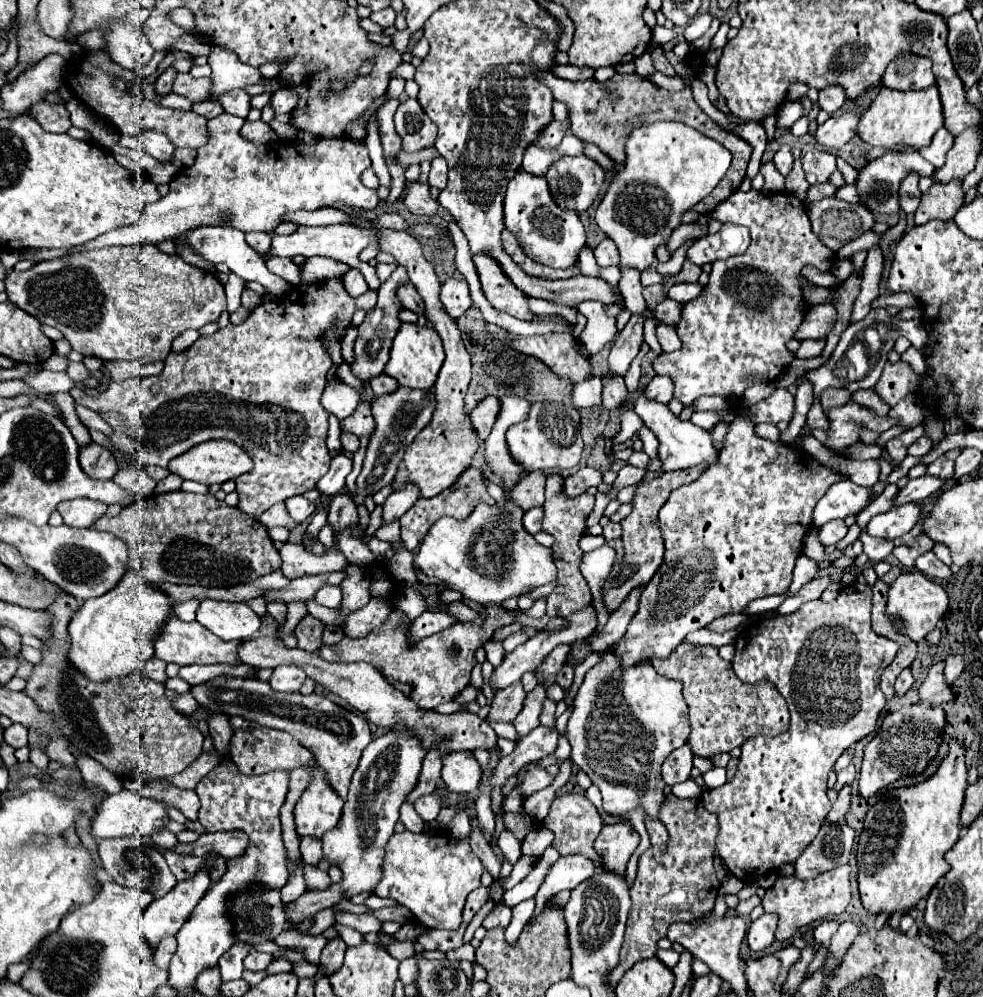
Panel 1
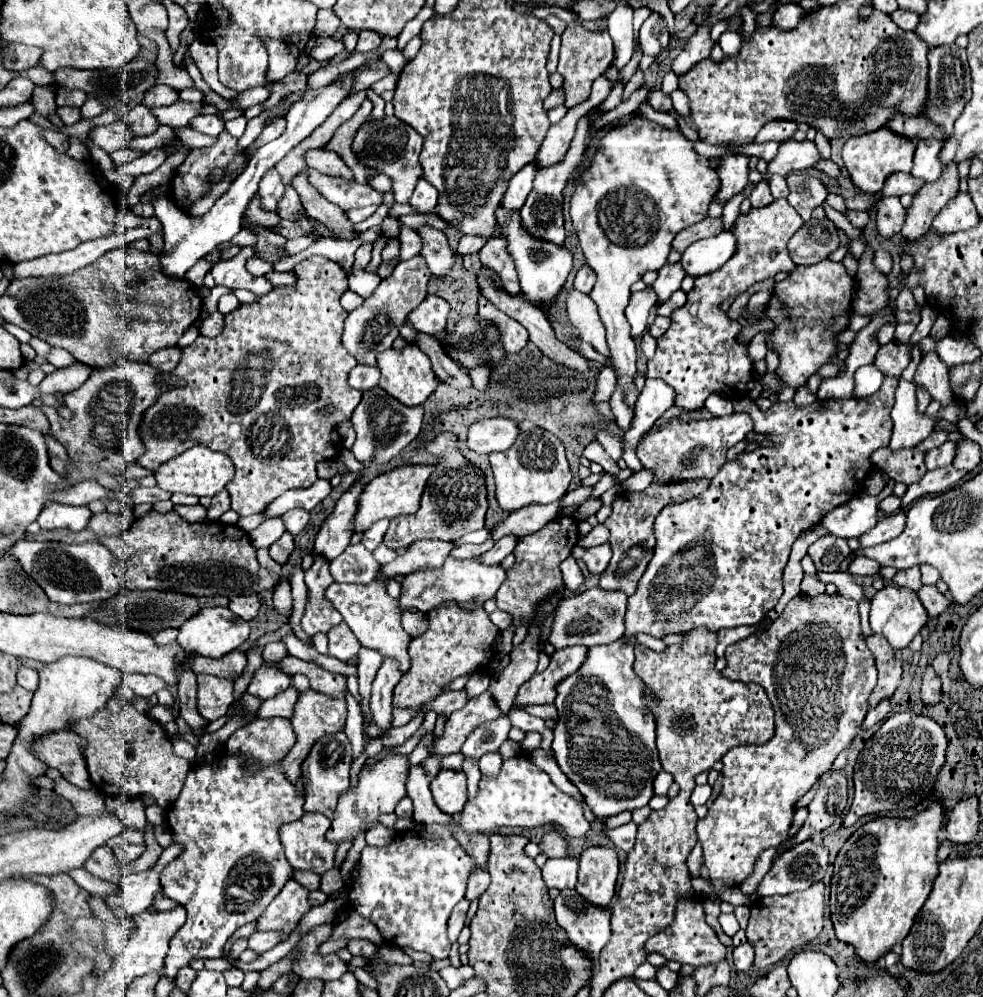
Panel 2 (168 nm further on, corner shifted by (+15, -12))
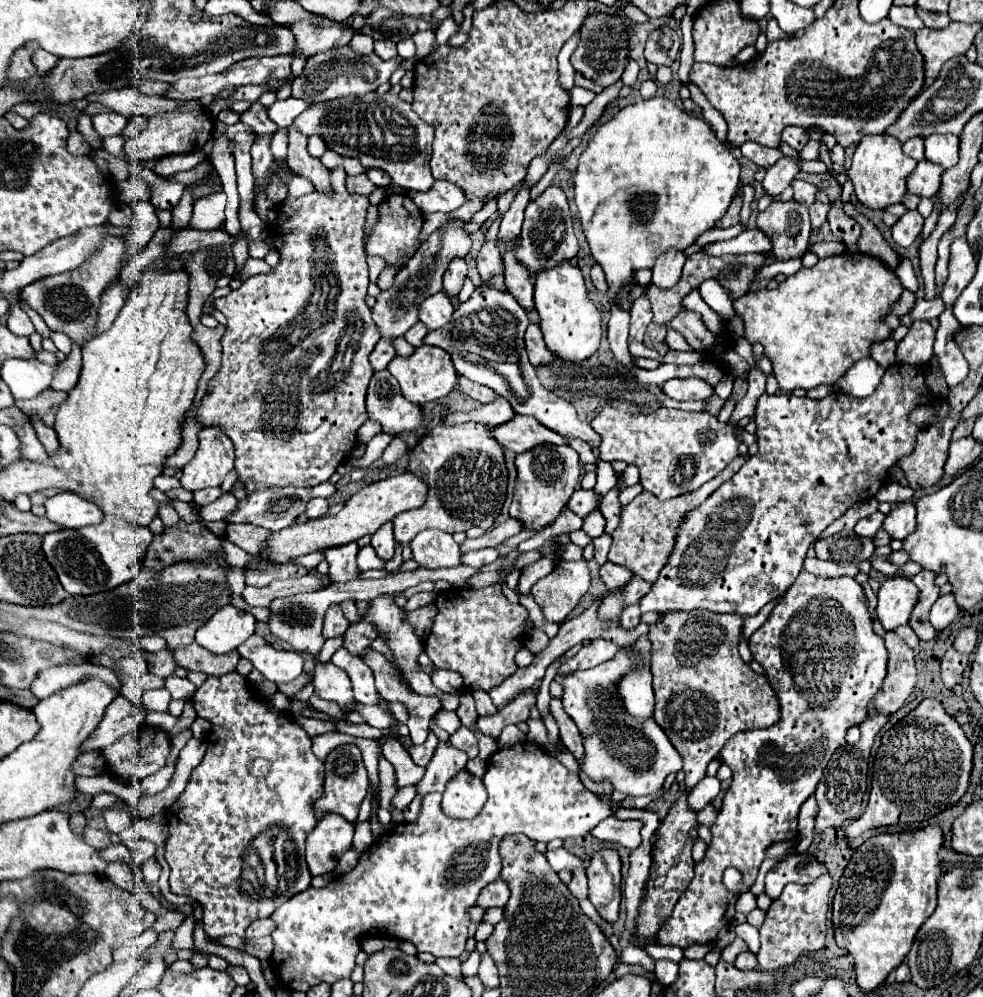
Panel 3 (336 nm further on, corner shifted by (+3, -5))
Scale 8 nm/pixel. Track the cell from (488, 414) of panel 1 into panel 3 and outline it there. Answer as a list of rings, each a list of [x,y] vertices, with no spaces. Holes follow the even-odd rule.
[[[515,415],[511,421],[493,427],[491,433],[497,443],[515,453],[529,451],[541,443],[557,443],[557,445],[565,443],[565,439],[559,433],[545,429],[545,425],[541,425],[535,417],[521,417],[521,415]]]

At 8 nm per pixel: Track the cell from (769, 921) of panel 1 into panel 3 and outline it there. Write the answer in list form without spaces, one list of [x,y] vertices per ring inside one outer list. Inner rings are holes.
[[[751,951],[741,953],[741,955],[737,957],[737,961],[735,961],[735,967],[737,967],[737,969],[741,969],[741,971],[757,969],[757,957],[755,957],[755,953],[751,953]]]

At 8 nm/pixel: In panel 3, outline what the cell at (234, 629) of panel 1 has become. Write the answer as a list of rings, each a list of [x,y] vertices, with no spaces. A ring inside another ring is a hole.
[[[231,603],[215,613],[195,633],[195,641],[211,653],[229,653],[237,649],[255,633],[255,617],[247,611],[233,607]]]

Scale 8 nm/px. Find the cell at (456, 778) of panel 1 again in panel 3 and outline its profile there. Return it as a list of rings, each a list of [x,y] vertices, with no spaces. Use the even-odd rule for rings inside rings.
[[[461,769],[461,773],[457,773],[449,781],[443,793],[441,807],[449,817],[471,819],[481,811],[485,801],[487,801],[487,791],[481,777],[475,777],[467,769]]]

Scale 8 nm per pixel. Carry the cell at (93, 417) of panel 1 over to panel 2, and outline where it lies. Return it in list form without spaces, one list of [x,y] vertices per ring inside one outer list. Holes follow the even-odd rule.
[[[132,464],[131,466],[127,466],[125,470],[123,471],[123,476],[125,478],[131,478],[131,479],[137,479],[142,478],[148,475],[153,475],[154,472],[151,472],[149,470],[146,470],[145,468],[138,466],[138,464]]]

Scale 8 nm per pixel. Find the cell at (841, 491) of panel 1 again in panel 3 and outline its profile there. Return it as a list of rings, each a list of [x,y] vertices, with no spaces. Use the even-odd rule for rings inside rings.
[[[875,511],[875,513],[869,515],[869,517],[863,517],[863,519],[859,519],[857,525],[855,525],[855,533],[861,535],[861,537],[873,537],[873,535],[877,533],[877,529],[881,529],[883,519],[885,519],[885,515],[883,515],[881,511]]]

